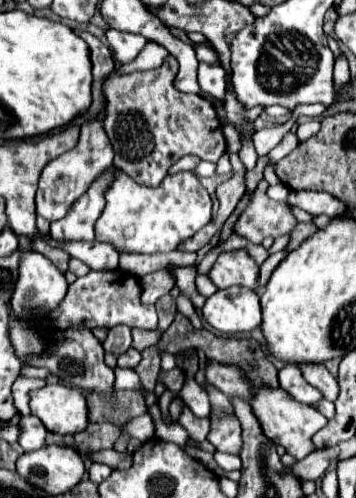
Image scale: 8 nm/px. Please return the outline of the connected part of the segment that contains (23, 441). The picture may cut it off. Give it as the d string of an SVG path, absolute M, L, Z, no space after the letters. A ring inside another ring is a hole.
M24 416L20 418L20 438L18 444L22 446L24 452L38 450L44 446L46 438L46 426L36 418L36 416Z

